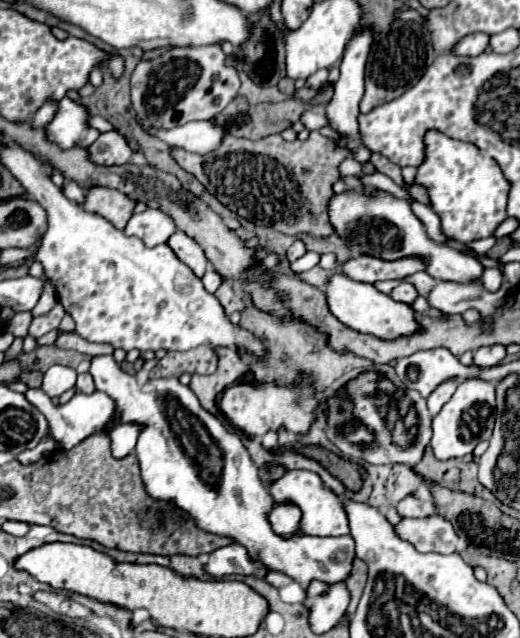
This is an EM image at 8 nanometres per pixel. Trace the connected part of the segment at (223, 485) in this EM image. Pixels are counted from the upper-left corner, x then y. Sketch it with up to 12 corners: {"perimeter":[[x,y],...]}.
{"perimeter":[[112,355],[96,389],[154,499],[272,571],[344,581],[352,537],[282,539],[240,437],[176,377],[140,385]]}

